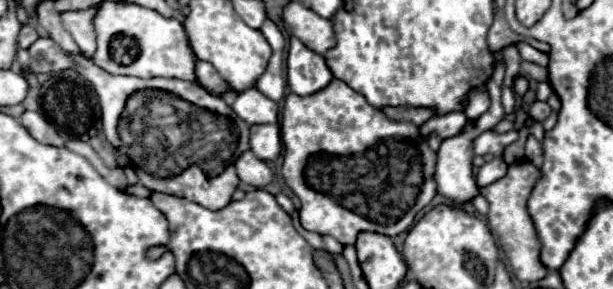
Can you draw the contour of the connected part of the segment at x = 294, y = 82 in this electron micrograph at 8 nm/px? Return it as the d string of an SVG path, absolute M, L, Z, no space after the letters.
M290 35L286 69L288 69L288 87L296 95L316 93L332 81L332 73L328 73L328 67L324 65L324 57L312 53L306 45L302 45L292 35Z

